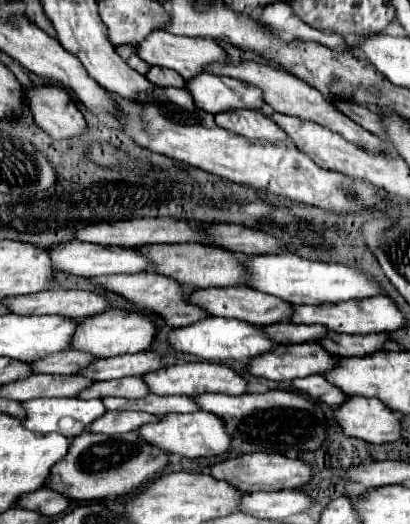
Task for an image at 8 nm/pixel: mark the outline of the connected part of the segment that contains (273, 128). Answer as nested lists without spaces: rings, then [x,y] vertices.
[[[227,110],[215,114],[215,122],[221,128],[233,130],[247,138],[265,138],[269,142],[281,142],[287,134],[261,110]]]

